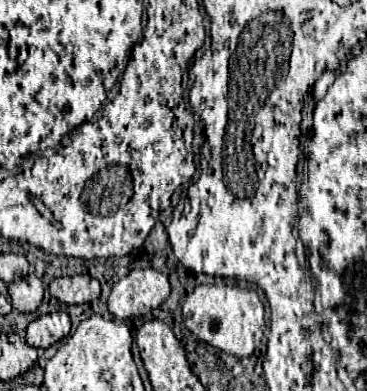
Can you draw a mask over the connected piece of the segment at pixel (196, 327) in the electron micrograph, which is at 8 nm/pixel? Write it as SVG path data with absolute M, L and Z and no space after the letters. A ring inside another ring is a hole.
M212 283L212 285L198 285L182 305L184 323L196 339L218 347L234 357L248 357L260 345L264 337L264 305L258 299L256 291L240 289L238 285L226 283Z

